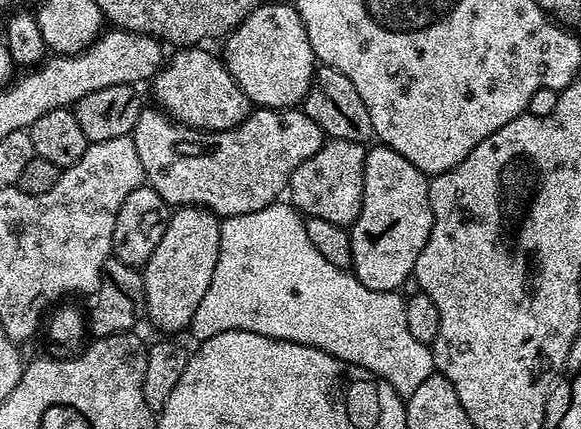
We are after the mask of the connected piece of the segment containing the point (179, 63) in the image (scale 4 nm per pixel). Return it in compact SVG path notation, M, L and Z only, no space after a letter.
M189 45L184 49L174 50L177 52L170 59L168 56L167 62L151 80L153 95L157 98L155 103L169 118L177 120L185 127L195 127L198 131L229 131L245 120L251 110L251 104L241 86L231 77L224 62L218 56L216 59L211 52L204 51L205 49L201 45Z

